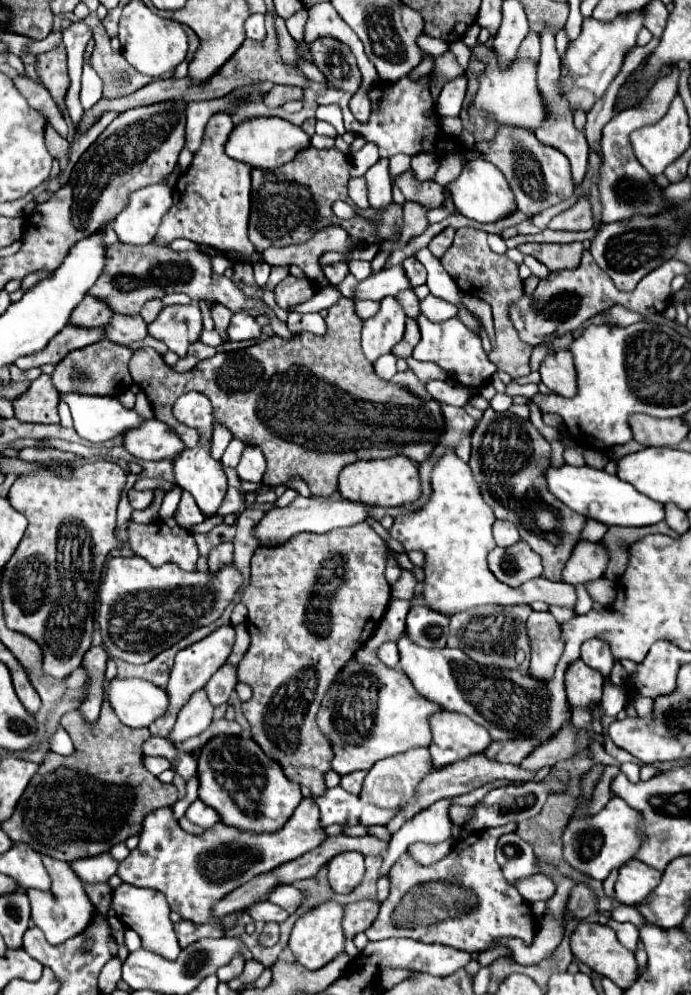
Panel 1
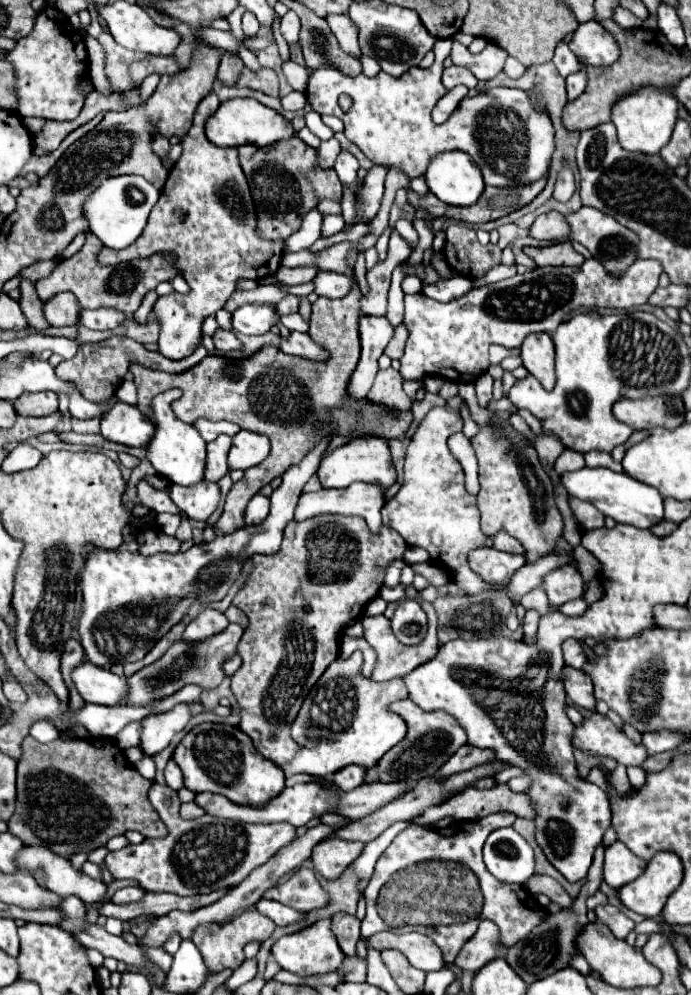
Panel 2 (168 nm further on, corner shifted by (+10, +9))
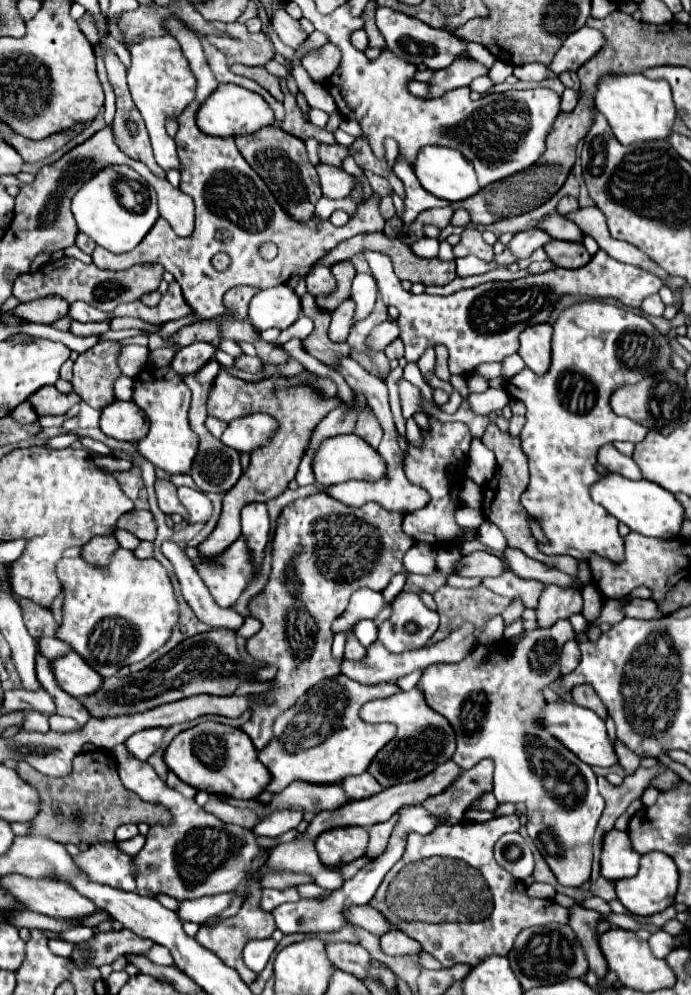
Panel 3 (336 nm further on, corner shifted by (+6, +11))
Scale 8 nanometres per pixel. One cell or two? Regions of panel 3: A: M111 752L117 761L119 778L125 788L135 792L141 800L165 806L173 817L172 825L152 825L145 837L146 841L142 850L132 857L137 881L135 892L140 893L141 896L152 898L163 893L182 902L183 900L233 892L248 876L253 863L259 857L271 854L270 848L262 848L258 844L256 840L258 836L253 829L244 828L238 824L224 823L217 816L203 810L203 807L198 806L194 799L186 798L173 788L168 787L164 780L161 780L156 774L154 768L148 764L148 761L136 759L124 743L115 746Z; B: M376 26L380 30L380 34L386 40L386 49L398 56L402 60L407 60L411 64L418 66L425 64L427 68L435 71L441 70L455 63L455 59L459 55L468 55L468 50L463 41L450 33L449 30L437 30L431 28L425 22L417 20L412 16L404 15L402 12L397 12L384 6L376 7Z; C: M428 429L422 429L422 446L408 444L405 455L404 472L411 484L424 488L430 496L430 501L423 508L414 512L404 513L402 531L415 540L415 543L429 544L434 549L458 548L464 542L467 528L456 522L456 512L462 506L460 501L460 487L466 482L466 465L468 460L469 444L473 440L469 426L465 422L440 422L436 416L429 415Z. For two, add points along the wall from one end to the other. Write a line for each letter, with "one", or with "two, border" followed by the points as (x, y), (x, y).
A: one
B: one
C: one

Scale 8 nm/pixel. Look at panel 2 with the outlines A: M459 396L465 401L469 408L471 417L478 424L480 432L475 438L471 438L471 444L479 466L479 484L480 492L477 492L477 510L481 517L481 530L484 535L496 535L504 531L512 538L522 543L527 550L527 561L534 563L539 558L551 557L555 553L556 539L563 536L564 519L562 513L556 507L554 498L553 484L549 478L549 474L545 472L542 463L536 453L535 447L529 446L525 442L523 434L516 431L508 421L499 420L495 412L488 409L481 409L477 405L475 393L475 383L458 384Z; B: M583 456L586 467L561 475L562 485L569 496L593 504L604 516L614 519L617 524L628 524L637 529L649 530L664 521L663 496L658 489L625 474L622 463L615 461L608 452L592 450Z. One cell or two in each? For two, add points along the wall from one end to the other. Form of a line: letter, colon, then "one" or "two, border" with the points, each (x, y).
A: one
B: two, border (586, 467), (603, 466), (623, 473)

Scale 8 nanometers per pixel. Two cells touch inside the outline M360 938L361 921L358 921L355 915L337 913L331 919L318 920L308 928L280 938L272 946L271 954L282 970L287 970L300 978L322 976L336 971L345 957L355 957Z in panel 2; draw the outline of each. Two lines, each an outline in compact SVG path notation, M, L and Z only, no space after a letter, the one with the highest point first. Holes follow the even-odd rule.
M337 913L331 918L331 929L344 957L355 957L361 935L361 921L355 915Z
M331 919L318 920L308 928L280 938L272 946L271 954L282 970L287 970L300 978L322 976L334 972L345 959L332 932Z

